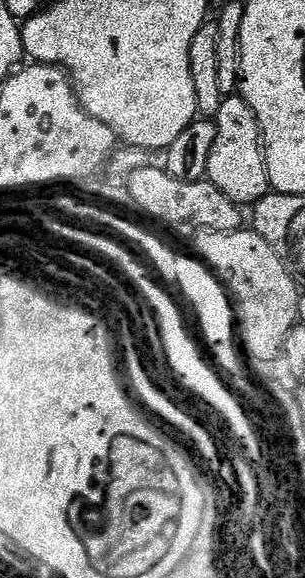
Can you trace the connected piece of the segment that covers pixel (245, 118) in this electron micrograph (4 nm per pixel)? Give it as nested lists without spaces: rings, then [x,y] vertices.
[[[236,94],[224,99],[213,119],[217,138],[209,154],[206,179],[232,203],[238,206],[254,206],[271,188],[267,177],[267,157],[263,155],[263,134],[259,131],[257,114],[253,114],[243,97]]]

